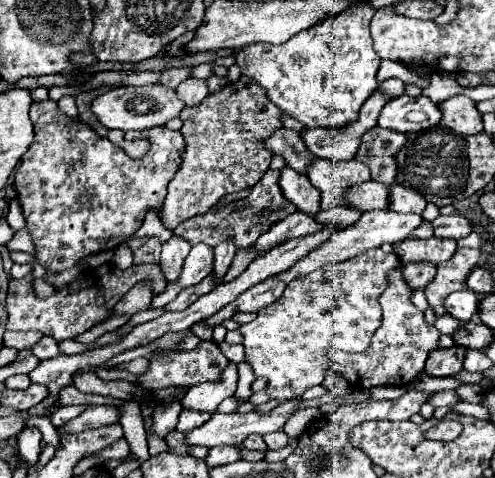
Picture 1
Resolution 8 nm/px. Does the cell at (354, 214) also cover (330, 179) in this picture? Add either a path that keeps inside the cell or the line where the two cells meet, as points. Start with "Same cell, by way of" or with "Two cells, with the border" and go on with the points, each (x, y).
Two cells, with the border (321, 210), (326, 211), (327, 209), (332, 209), (333, 207), (346, 207), (348, 205)

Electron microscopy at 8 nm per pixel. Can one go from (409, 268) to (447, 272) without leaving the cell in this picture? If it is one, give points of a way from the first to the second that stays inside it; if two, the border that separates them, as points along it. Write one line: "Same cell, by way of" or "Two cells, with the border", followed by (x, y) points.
Two cells, with the border (424, 290), (436, 278), (437, 266)

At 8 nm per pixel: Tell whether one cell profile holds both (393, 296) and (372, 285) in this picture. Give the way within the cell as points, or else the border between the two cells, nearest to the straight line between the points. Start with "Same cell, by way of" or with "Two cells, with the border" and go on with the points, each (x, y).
Two cells, with the border (327, 351), (335, 349), (361, 353), (368, 350), (374, 333), (382, 324), (383, 311), (379, 298), (384, 294), (388, 286), (388, 273), (401, 264)

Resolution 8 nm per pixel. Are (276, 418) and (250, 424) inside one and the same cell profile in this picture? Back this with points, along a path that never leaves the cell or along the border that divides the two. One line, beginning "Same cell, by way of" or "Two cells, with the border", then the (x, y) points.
Same cell, by way of (262, 425)

